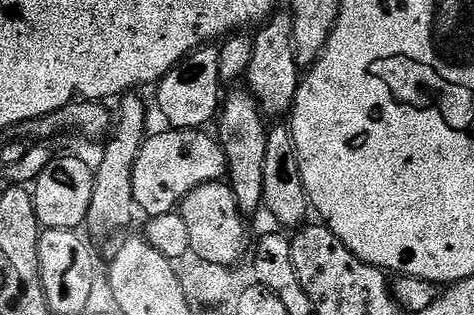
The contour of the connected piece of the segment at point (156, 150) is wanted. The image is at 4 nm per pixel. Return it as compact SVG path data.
M168 128L167 133L152 132L143 142L141 151L133 163L133 195L136 206L147 212L148 218L174 213L182 206L183 201L197 187L205 183L223 181L227 175L227 156L223 154L223 146L214 136L203 129L174 129Z

